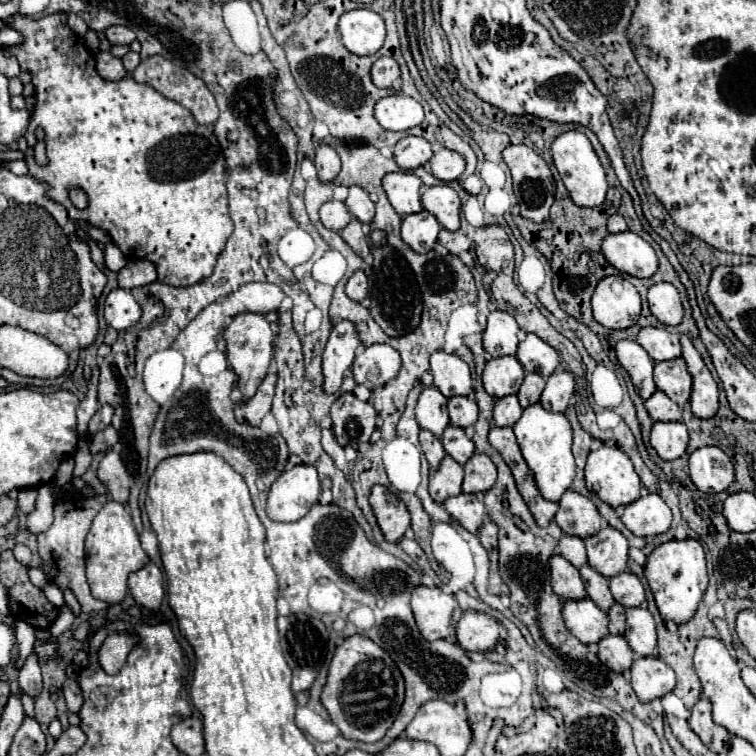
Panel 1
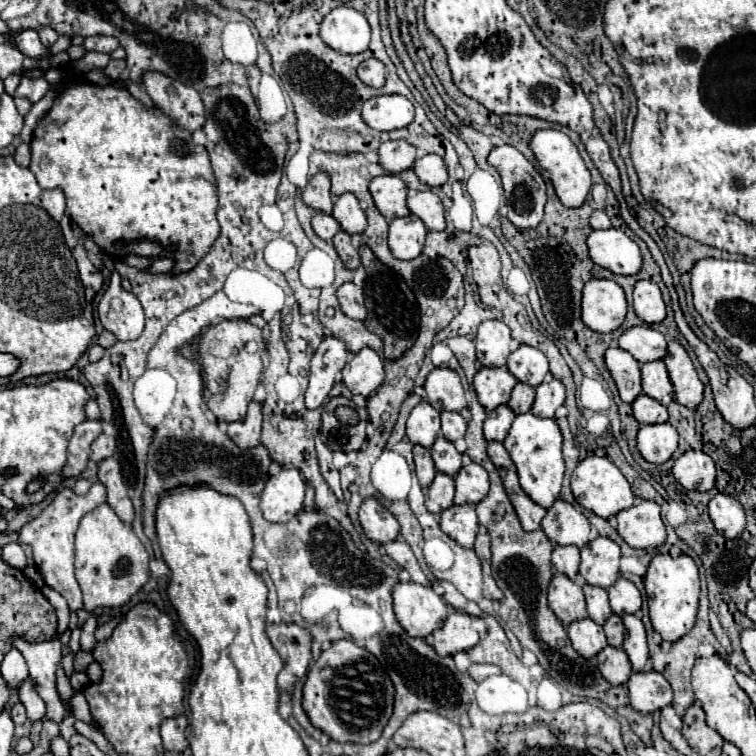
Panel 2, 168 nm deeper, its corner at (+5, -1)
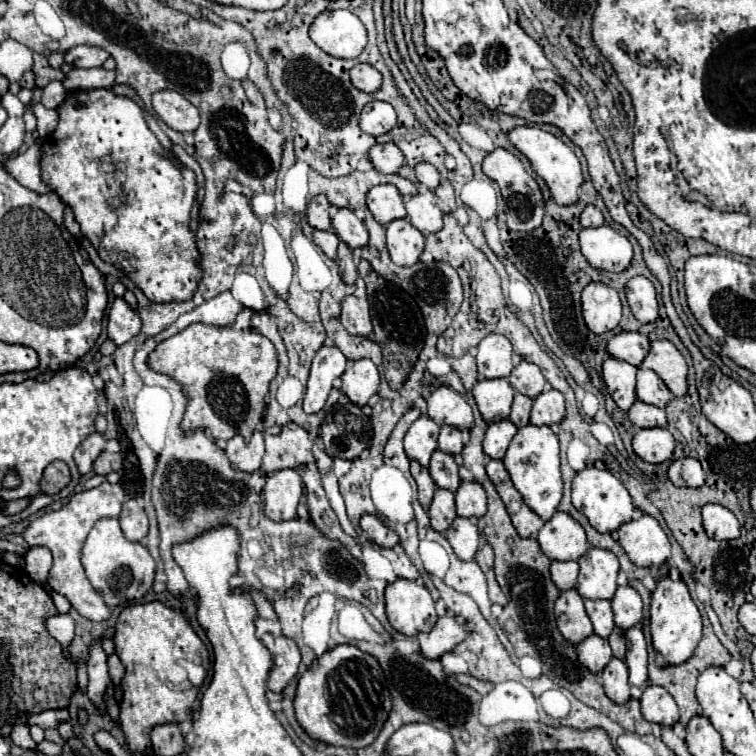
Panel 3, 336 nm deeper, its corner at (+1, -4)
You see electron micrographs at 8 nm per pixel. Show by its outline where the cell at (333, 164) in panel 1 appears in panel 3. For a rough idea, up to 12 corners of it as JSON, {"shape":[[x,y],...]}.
{"shape":[[324,195],[308,203],[306,219],[314,229],[330,229],[330,203]]}

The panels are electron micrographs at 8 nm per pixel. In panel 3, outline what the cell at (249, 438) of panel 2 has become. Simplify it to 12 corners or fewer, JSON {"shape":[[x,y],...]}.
{"shape":[[262,433],[250,443],[240,435],[228,441],[232,469],[258,471],[264,457]]}

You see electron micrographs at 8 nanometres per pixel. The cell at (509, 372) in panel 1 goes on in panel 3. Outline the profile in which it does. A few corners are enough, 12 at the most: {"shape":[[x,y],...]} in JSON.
{"shape":[[506,379],[472,389],[486,423],[508,419],[514,389]]}

